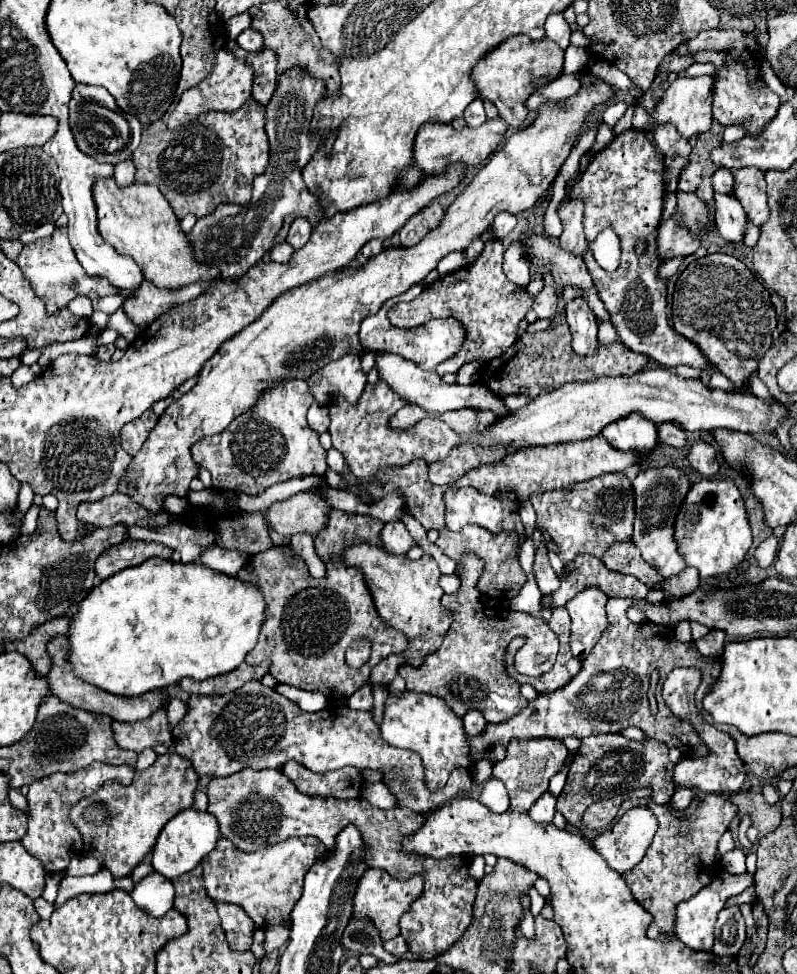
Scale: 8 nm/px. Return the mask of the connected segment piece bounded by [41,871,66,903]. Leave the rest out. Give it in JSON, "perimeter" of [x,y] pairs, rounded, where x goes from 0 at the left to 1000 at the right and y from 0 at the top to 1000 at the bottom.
{"perimeter":[[[83,894],[79,895],[60,895],[59,901],[58,901],[58,910],[56,913],[51,919],[51,921],[58,924],[61,927],[68,927],[73,911],[77,902],[83,898]]]}

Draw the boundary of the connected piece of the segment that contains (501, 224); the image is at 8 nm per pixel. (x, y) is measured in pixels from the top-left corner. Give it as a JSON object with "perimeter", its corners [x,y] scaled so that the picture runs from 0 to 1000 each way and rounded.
{"perimeter":[[[624,220],[619,234],[616,234],[619,246],[631,246],[646,234],[646,230],[649,230],[649,224],[644,220]]]}

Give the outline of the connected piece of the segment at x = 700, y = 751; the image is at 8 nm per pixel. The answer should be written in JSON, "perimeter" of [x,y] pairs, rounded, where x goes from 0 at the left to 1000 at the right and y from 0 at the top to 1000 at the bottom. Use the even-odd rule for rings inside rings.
{"perimeter":[[[764,614],[762,618],[762,634],[764,643],[742,667],[742,671],[731,678],[729,690],[711,702],[706,708],[696,708],[696,713],[676,713],[671,721],[664,721],[646,737],[631,743],[614,743],[611,754],[606,758],[588,758],[591,774],[598,780],[614,778],[616,782],[631,780],[636,760],[641,758],[699,758],[706,760],[711,756],[734,758],[742,754],[764,754],[779,752],[787,745],[804,747],[812,756],[834,762],[839,768],[854,768],[857,776],[882,776],[887,768],[875,756],[872,747],[857,739],[847,739],[847,743],[824,743],[822,735],[814,731],[812,706],[814,694],[819,688],[844,688],[852,684],[872,684],[882,690],[882,700],[877,706],[877,715],[882,715],[897,694],[905,690],[905,676],[885,676],[877,671],[870,659],[857,661],[847,657],[842,643],[822,643],[819,639],[797,641],[787,634],[787,626],[797,622],[794,614]],[[890,680],[890,688],[887,688]]]}

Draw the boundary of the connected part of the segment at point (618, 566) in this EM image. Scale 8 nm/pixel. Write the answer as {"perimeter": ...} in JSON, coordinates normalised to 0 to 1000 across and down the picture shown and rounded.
{"perimeter":[[[789,554],[789,556],[772,556],[754,573],[754,577],[769,585],[769,587],[779,587],[779,589],[794,589],[797,593],[807,595],[814,604],[829,606],[834,593],[819,583],[814,581],[807,573],[802,563]]]}

